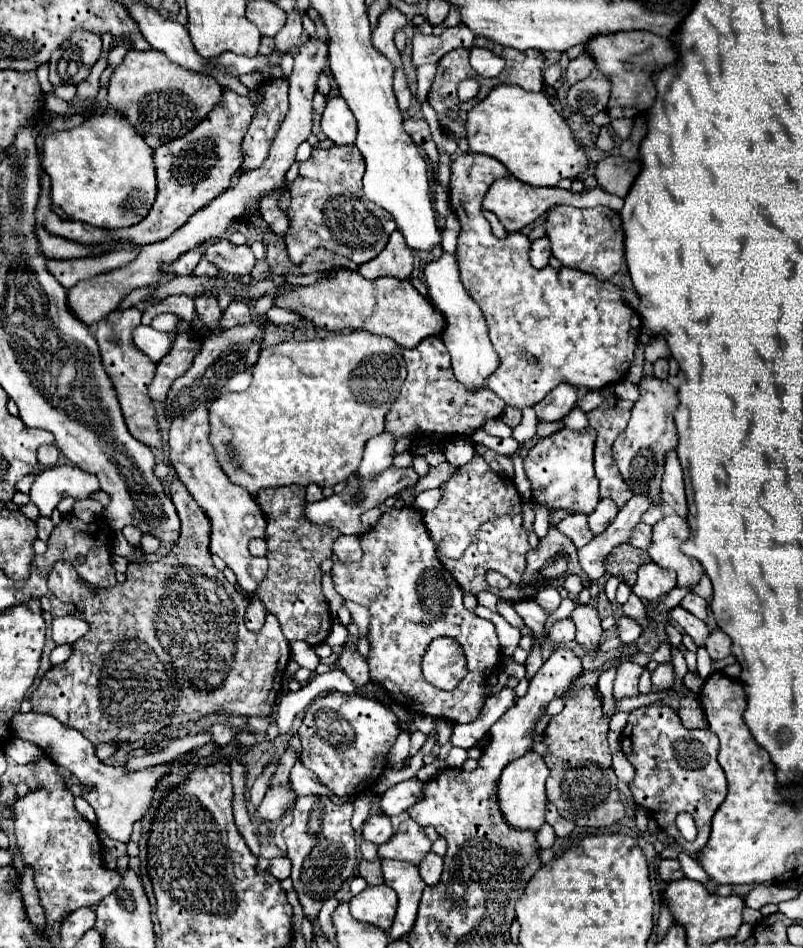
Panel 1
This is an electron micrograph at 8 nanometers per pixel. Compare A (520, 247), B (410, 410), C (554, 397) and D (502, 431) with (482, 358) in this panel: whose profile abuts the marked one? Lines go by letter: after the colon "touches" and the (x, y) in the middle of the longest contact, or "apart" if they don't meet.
A: touches (482, 315)
B: touches (451, 367)
C: apart
D: apart

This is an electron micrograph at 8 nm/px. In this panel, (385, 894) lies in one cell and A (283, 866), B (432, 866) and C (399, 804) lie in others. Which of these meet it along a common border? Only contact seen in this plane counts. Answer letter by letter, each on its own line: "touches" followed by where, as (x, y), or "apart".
A: apart
B: apart
C: apart

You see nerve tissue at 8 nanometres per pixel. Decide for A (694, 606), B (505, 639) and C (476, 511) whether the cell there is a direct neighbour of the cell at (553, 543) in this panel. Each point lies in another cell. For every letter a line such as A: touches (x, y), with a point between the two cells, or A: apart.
A: apart
B: apart
C: touches (524, 572)

